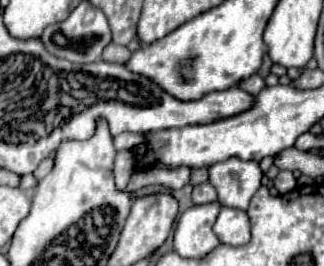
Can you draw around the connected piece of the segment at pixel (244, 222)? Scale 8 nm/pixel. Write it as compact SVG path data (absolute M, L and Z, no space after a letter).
M222 207L214 223L214 233L224 245L244 245L250 239L250 221L246 211Z

